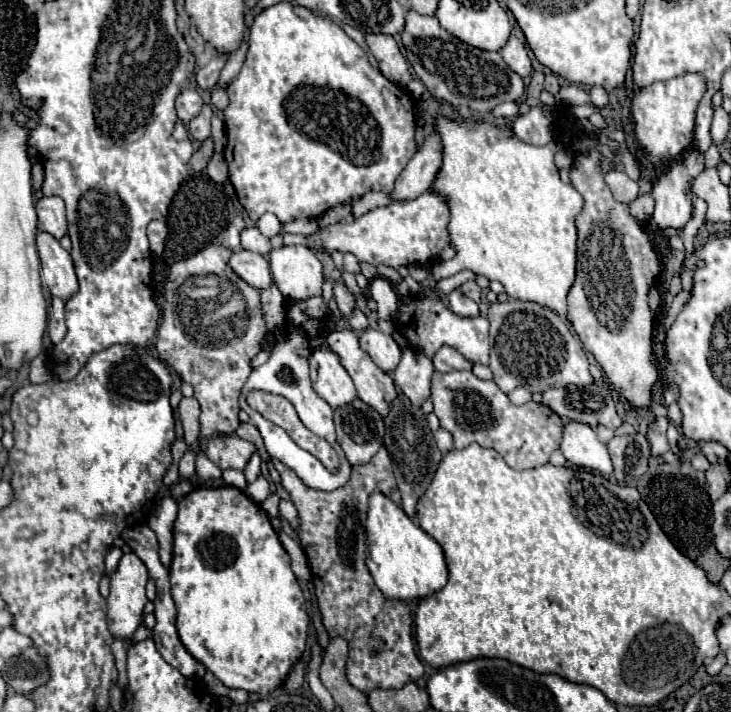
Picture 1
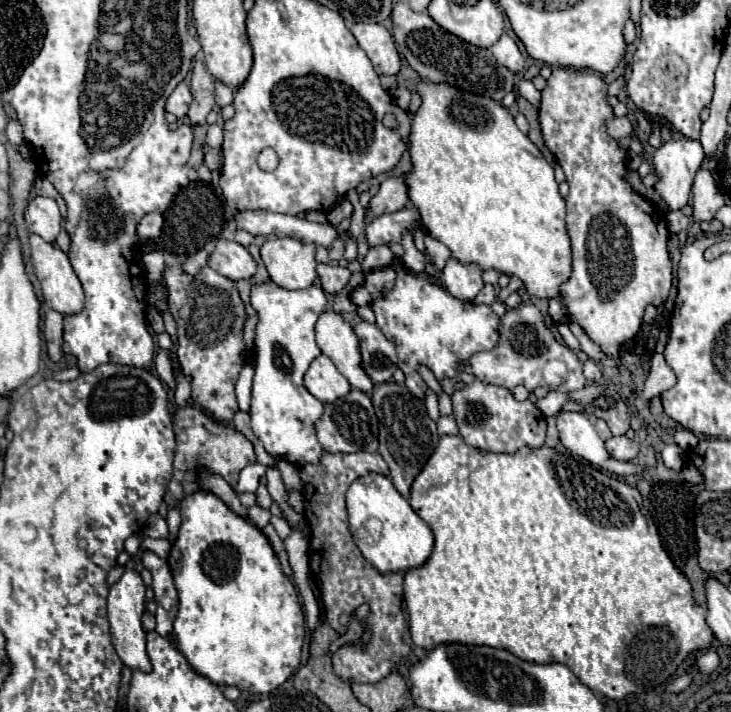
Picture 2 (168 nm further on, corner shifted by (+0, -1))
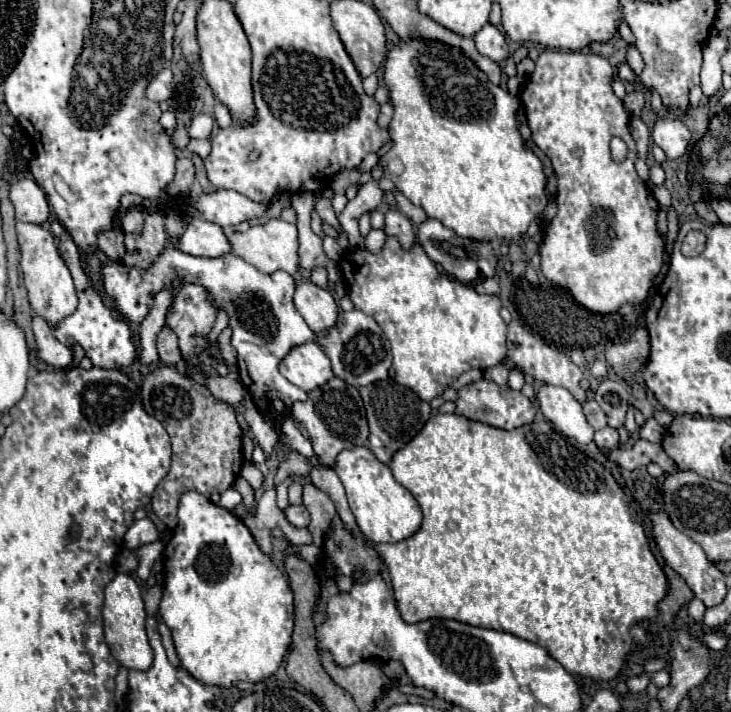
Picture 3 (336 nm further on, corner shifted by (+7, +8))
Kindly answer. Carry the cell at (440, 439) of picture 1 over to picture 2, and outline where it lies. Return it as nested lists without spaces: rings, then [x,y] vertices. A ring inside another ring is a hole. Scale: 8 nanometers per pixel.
[[[442,416],[438,420],[438,434],[444,436],[444,434],[456,434],[458,432],[458,424],[456,424],[456,418],[454,416]]]

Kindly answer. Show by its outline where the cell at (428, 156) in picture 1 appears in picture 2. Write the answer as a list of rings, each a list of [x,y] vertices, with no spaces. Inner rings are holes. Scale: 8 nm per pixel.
[[[388,178],[380,184],[380,192],[372,196],[370,206],[366,208],[364,222],[368,224],[380,214],[402,210],[406,204],[408,204],[408,192],[404,192],[404,178]]]

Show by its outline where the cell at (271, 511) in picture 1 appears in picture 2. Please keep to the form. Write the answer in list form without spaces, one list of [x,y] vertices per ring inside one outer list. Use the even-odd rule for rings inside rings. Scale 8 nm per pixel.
[[[260,484],[257,491],[255,492],[257,504],[264,508],[269,509],[273,503],[273,499],[271,498],[266,485]]]

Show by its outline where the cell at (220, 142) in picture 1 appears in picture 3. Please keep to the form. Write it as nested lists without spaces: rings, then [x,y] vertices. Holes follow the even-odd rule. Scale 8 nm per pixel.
[[[199,113],[197,117],[193,117],[191,127],[189,127],[189,135],[195,139],[207,139],[213,131],[213,117]]]

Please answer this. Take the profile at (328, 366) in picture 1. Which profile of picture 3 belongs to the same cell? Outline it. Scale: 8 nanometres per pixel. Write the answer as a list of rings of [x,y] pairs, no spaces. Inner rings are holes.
[[[315,341],[297,345],[281,361],[281,375],[303,391],[313,391],[333,379],[333,369],[329,367],[329,357]]]

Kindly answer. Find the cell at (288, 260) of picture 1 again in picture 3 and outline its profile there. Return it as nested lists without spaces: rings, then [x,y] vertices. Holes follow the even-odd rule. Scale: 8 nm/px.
[[[269,219],[265,225],[251,227],[245,233],[233,233],[229,231],[229,241],[233,245],[233,251],[245,259],[247,263],[255,265],[259,271],[273,273],[273,271],[287,271],[289,275],[295,275],[299,271],[299,239],[297,239],[297,227],[291,223],[285,223],[283,219]]]

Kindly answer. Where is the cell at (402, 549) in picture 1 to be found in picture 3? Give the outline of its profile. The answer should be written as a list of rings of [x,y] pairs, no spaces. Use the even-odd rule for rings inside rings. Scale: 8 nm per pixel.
[[[353,447],[341,451],[335,461],[335,471],[345,487],[351,513],[355,515],[361,533],[369,541],[397,543],[419,531],[423,515],[417,501],[403,485],[393,479],[391,469],[381,463],[367,447]]]

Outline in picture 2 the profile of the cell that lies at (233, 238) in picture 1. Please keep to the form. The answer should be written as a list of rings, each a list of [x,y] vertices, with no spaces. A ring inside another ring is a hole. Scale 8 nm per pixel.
[[[198,250],[194,256],[188,256],[182,264],[182,272],[184,274],[190,274],[190,276],[196,276],[200,272],[202,266],[206,266],[206,260],[208,260],[208,250]]]

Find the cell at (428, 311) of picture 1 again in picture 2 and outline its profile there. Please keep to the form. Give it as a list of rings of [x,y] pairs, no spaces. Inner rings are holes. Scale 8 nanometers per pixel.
[[[404,266],[396,268],[396,284],[394,284],[394,288],[388,290],[384,296],[376,298],[370,306],[372,306],[374,314],[376,314],[376,326],[396,346],[398,360],[400,360],[398,368],[406,376],[406,388],[414,396],[418,396],[420,400],[426,398],[428,386],[426,386],[424,380],[418,380],[418,364],[428,366],[432,370],[432,374],[436,376],[436,380],[454,378],[462,370],[462,362],[466,362],[470,356],[474,356],[478,352],[492,350],[498,344],[498,340],[500,340],[500,316],[494,314],[490,306],[458,300],[452,294],[448,294],[444,288],[428,282],[428,278],[424,278],[424,276],[412,274]]]

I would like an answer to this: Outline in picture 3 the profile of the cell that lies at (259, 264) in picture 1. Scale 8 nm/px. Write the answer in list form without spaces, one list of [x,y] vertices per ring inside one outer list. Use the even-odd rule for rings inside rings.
[[[193,217],[187,225],[187,231],[179,239],[177,247],[183,253],[197,255],[197,257],[221,257],[225,253],[231,253],[231,243],[223,229],[217,223],[203,221],[199,217]]]

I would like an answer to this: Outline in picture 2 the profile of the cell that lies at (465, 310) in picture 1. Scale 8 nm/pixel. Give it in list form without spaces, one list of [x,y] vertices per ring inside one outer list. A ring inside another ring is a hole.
[[[448,258],[442,272],[442,282],[452,296],[462,300],[474,300],[484,288],[482,268],[478,264],[462,264],[456,258]]]

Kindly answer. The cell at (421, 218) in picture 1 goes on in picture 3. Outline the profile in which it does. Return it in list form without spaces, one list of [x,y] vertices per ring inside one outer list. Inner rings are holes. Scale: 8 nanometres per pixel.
[[[219,189],[209,195],[199,195],[197,209],[205,215],[207,221],[221,227],[233,227],[243,221],[259,219],[267,213],[267,205],[251,201],[249,197],[237,191]]]

